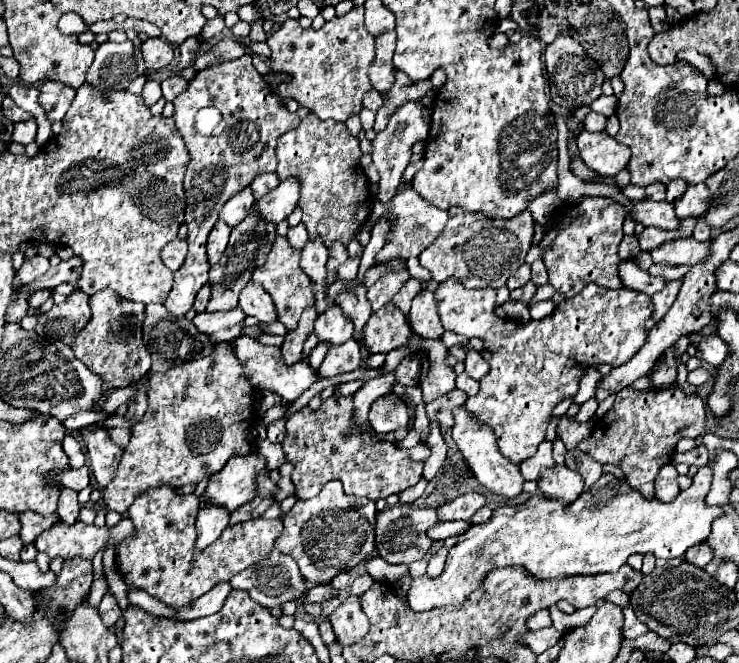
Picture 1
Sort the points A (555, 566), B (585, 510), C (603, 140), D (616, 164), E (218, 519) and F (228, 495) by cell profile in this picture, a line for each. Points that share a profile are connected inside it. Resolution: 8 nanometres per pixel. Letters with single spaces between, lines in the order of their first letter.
A B
C D
E
F

